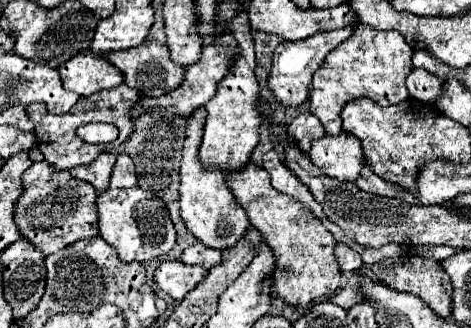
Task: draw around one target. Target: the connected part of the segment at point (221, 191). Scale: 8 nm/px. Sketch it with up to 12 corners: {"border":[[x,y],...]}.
{"border":[[206,111],[186,127],[180,215],[206,247],[230,249],[250,221],[220,169],[202,167]]}

